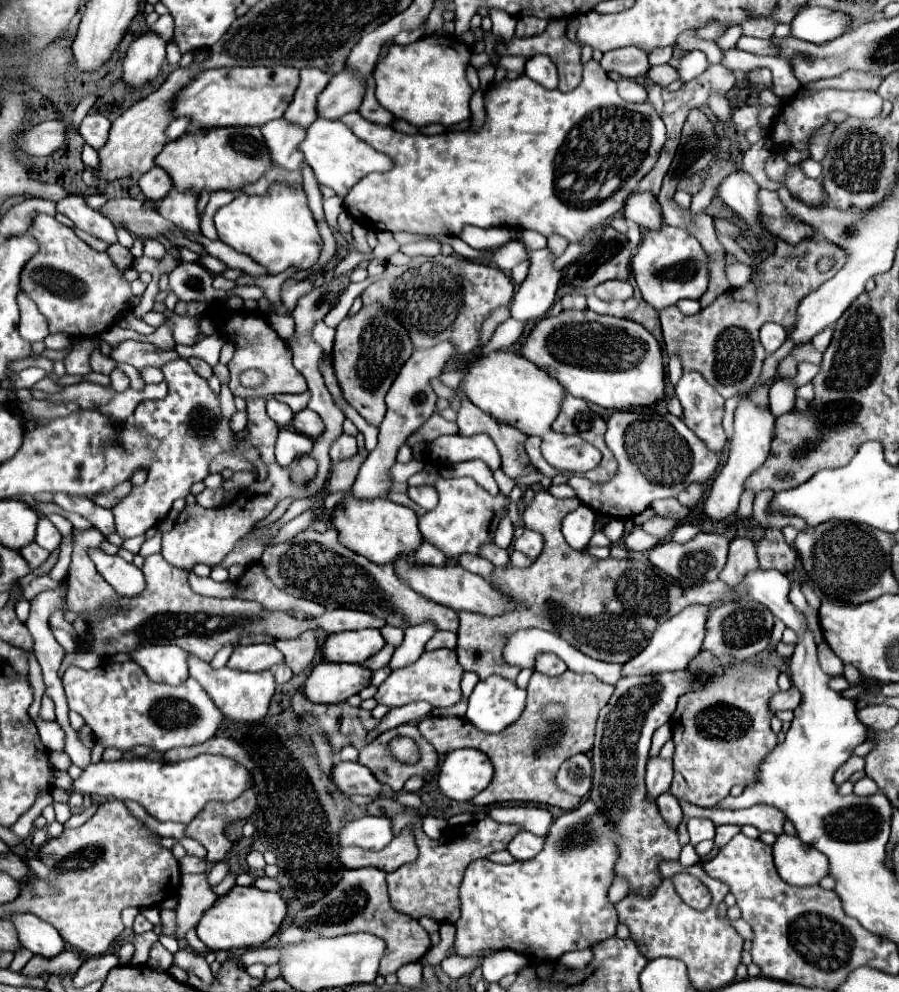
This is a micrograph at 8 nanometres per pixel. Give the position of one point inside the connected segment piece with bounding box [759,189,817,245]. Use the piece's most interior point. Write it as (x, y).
(776, 219)

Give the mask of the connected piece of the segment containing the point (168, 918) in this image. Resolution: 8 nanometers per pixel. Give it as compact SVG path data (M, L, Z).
M161 909L161 925L163 925L163 933L165 935L173 935L173 929L175 929L175 911Z

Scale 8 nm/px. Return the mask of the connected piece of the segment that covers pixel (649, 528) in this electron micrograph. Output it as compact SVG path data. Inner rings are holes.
M655 517L655 519L649 519L647 523L643 523L643 529L659 539L663 537L669 537L669 533L679 525L679 519L673 519L673 517Z

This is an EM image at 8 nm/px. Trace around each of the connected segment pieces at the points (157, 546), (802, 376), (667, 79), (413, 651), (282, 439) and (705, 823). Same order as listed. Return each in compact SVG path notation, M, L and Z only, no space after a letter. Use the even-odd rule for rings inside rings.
M157 533L153 539L147 539L147 541L141 545L139 555L141 555L141 557L149 557L149 555L159 553L159 551L161 551L161 533Z
M807 361L799 363L799 373L793 377L795 385L799 387L799 385L805 385L805 383L809 383L809 381L811 381L811 379L817 375L817 369L821 369L821 365L815 365L815 363L807 363Z
M671 65L651 67L651 69L649 69L649 73L647 73L647 77L649 77L653 83L661 85L661 87L669 85L671 81L679 81L679 73L677 73L677 69L673 69Z
M421 623L421 625L409 627L405 631L403 643L395 649L395 653L389 661L389 667L391 669L401 669L401 667L407 667L413 661L417 661L417 657L425 651L425 643L433 637L433 633L435 633L433 623Z
M281 429L275 445L275 457L281 467L287 467L301 455L309 453L313 448L314 442L310 437L305 437L301 433Z
M691 818L687 821L687 829L689 829L691 845L697 845L703 839L713 839L715 837L715 825L709 819Z

